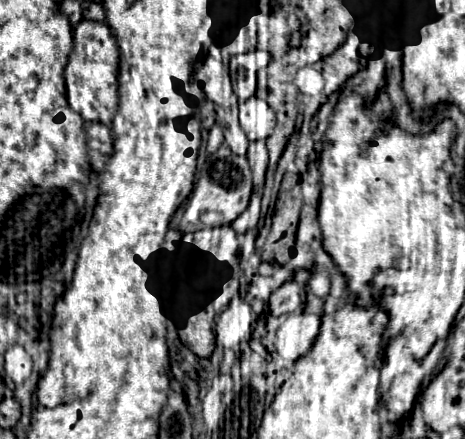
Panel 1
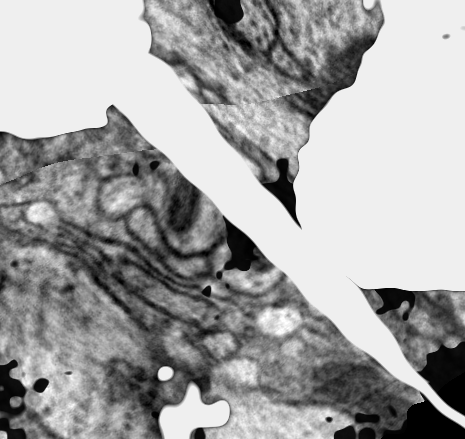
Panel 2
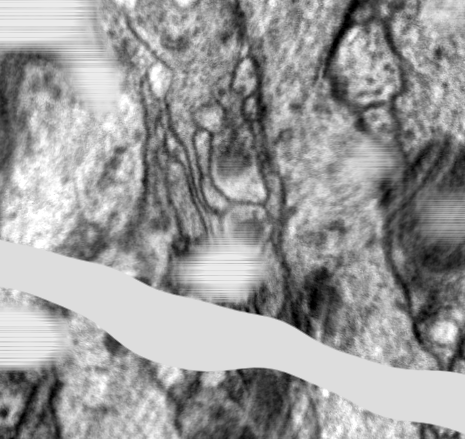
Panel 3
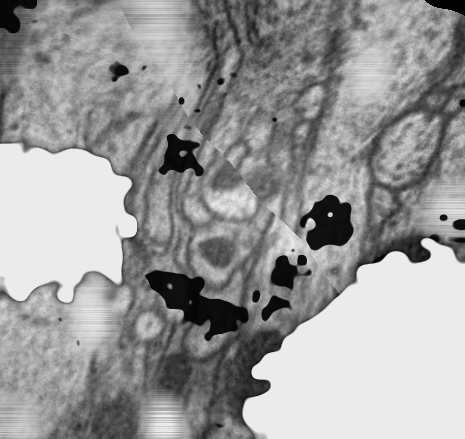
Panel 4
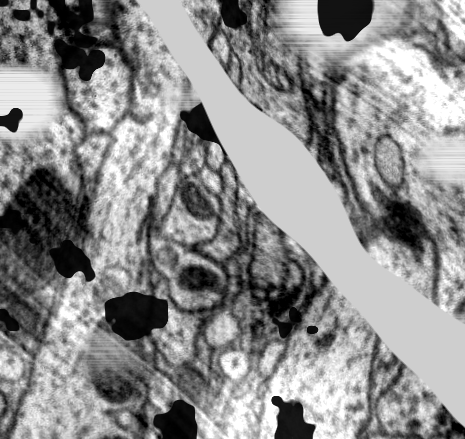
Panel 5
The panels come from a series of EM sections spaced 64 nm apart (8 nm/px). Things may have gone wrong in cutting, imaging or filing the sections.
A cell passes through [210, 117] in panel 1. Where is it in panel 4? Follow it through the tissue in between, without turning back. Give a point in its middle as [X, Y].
[300, 132]

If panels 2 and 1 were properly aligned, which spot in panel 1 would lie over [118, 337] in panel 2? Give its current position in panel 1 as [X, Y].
[354, 228]

